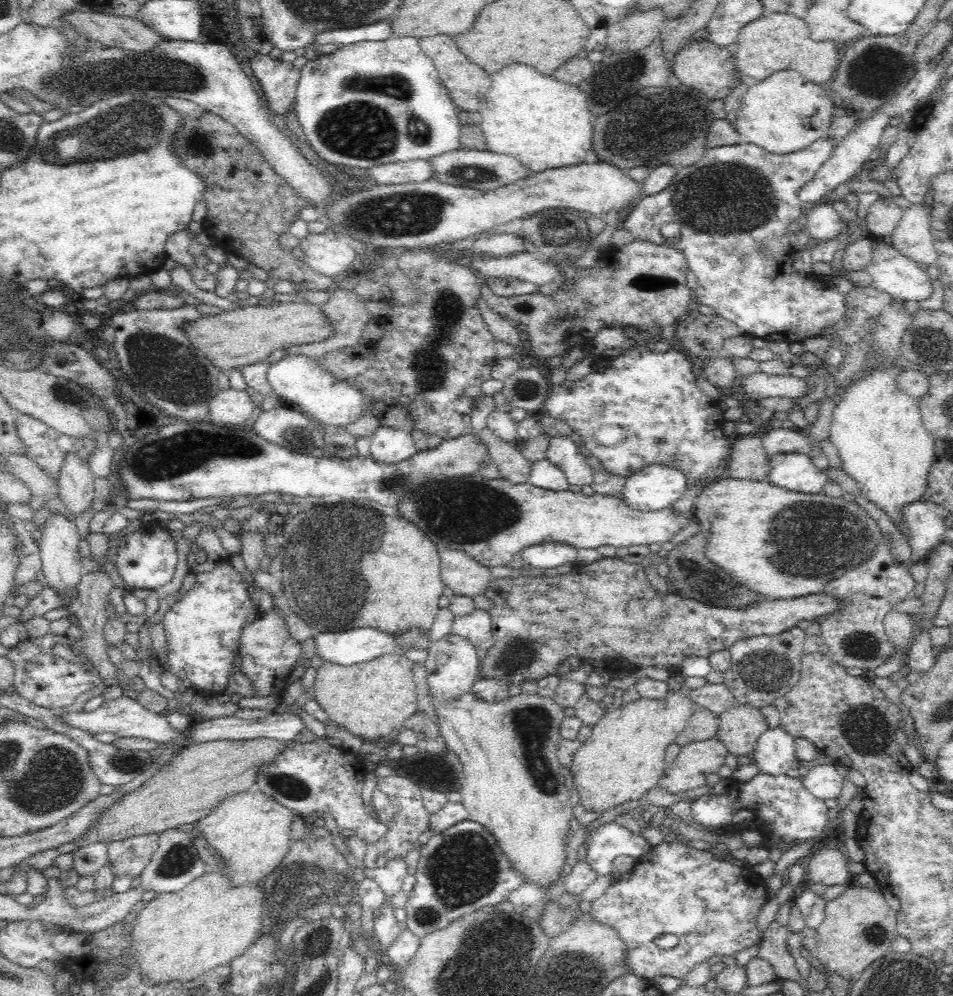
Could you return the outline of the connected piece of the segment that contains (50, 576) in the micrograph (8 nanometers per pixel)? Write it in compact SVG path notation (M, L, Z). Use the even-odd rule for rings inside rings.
M54 512L47 518L39 538L39 555L41 556L45 585L54 587L60 595L70 595L72 600L74 600L73 596L77 594L77 586L81 584L81 575L84 573L80 561L81 556L78 553L80 540L75 521L59 512Z

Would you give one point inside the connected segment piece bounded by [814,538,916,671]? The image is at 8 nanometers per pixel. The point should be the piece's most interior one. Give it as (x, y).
(855, 633)

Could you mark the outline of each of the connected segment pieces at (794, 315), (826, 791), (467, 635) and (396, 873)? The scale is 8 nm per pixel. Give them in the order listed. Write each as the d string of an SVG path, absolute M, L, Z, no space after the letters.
M826 136L819 138L806 148L786 154L768 152L767 150L748 142L707 148L702 155L702 158L698 159L698 162L677 169L672 182L665 190L654 195L646 195L637 202L633 209L622 214L624 229L628 230L634 239L650 242L651 244L667 245L666 238L662 236L660 229L668 223L678 223L680 225L680 236L682 238L680 238L680 242L676 242L676 244L670 246L681 251L685 255L688 271L691 271L696 276L698 286L693 292L694 299L700 303L700 305L704 304L704 306L714 308L714 312L718 316L726 318L726 320L730 320L730 322L739 326L744 334L753 335L754 338L757 337L767 342L770 340L776 342L784 341L789 344L796 341L801 342L804 338L820 336L820 334L824 332L824 329L832 327L832 324L838 322L845 315L845 295L839 293L834 286L829 284L830 282L824 282L814 274L801 277L795 272L793 268L794 256L792 255L796 254L796 251L790 244L791 235L788 231L788 227L794 220L797 220L804 215L804 209L797 196L798 190L800 190L806 182L813 179L814 174L817 173L820 166L824 165L828 160L828 157L836 144L837 143L829 136Z
M822 764L803 770L802 784L816 798L838 798L842 792L843 776L838 772L837 764Z
M476 609L472 614L454 617L451 633L471 642L481 659L493 645L491 616L489 611Z
M404 856L392 858L384 866L373 869L365 867L363 870L363 876L371 878L386 897L396 896L396 894L403 892L402 882L407 874Z

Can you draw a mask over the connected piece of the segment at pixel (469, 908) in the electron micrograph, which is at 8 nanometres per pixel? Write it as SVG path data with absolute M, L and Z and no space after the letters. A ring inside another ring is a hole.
M469 819L433 835L419 851L415 885L404 907L407 914L404 927L420 939L482 906L509 900L510 893L524 882L524 877L512 868L492 834Z

